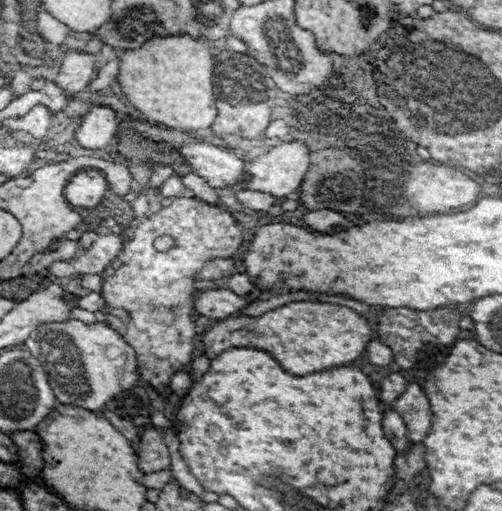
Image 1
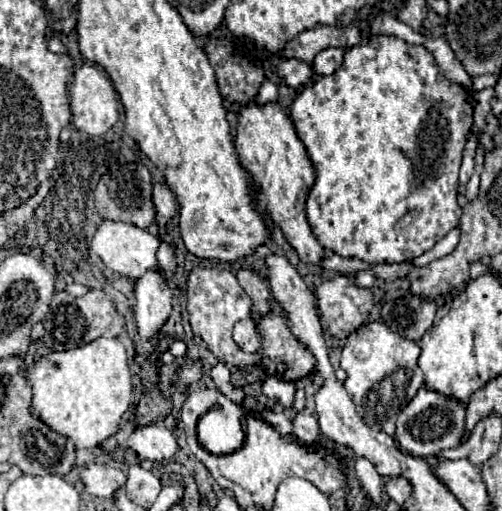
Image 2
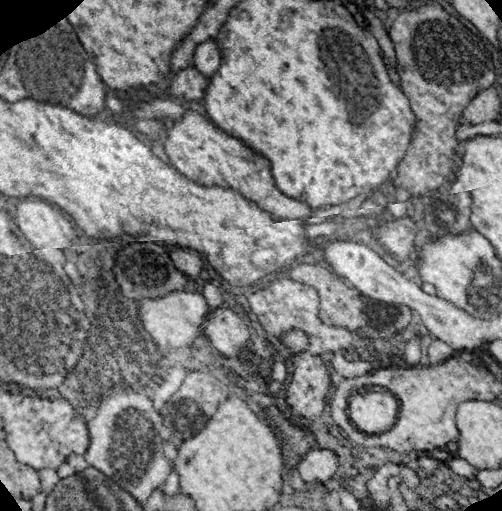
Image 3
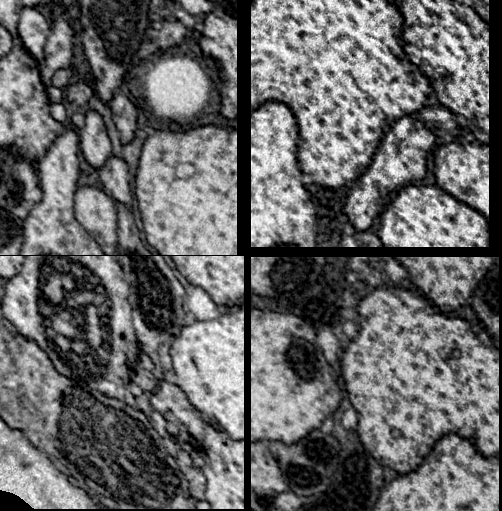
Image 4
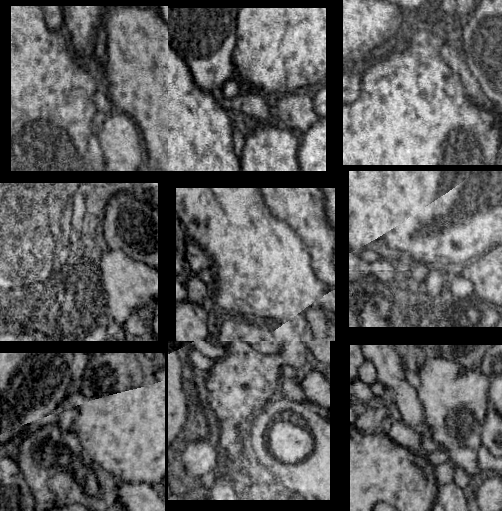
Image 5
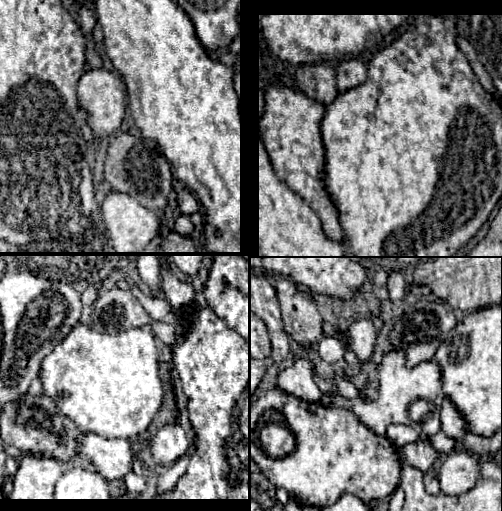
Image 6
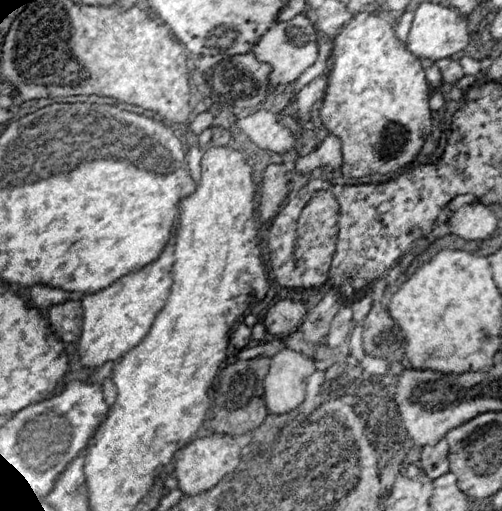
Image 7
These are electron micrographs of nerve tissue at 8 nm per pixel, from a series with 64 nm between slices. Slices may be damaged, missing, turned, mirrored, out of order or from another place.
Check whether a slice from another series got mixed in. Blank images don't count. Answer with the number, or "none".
4

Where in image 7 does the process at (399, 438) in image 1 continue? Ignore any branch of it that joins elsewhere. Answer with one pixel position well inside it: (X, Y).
(42, 297)

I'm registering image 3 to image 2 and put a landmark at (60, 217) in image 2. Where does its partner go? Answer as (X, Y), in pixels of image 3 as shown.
(114, 335)

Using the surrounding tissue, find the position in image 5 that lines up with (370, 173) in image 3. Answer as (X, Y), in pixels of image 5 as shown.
(457, 248)

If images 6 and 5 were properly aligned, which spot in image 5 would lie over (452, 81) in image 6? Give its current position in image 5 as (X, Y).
(443, 94)

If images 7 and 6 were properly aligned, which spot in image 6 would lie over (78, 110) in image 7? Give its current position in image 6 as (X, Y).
(483, 203)

